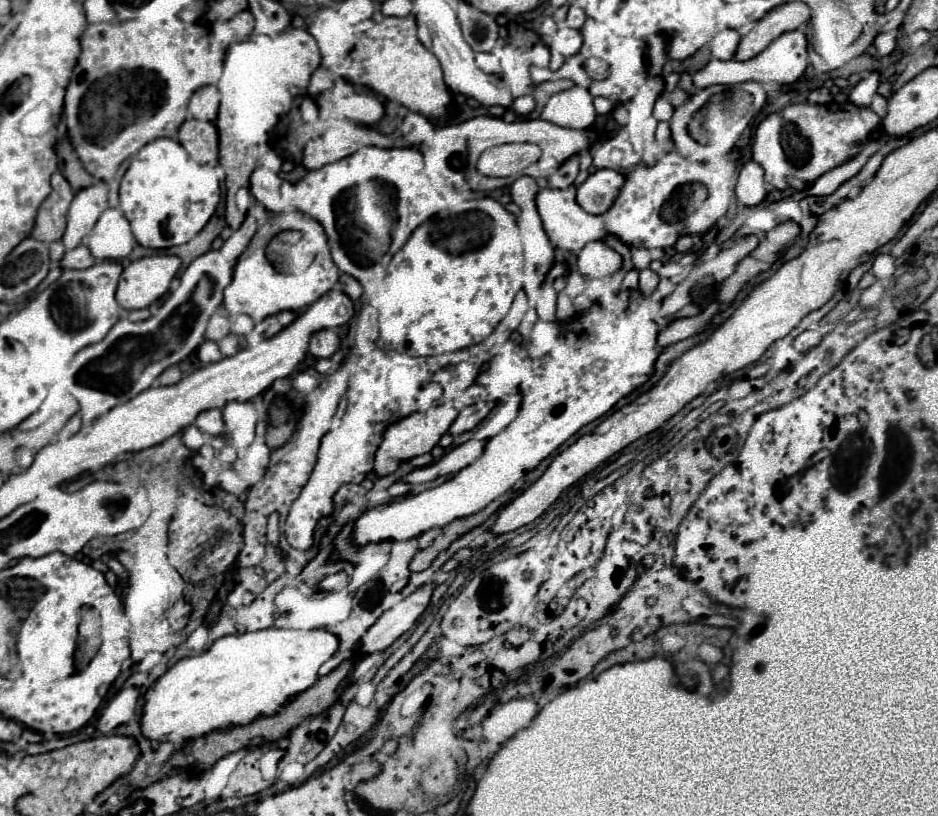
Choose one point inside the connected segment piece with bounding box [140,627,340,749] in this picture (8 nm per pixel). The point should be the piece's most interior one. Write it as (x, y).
(242, 677)

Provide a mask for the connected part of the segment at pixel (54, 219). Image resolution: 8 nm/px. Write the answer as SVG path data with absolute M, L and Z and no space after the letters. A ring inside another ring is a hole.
M60 173L52 175L52 189L54 191L50 193L50 197L42 203L38 211L36 225L32 231L32 237L44 243L62 239L66 231L66 213L74 199L74 191L70 183Z

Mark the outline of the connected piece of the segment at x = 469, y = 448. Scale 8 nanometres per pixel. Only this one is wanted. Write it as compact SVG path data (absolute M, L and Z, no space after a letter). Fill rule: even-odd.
M466 441L454 449L450 449L442 459L438 459L436 463L428 465L428 467L422 467L422 469L414 469L410 475L406 475L402 481L406 483L412 483L412 485L418 485L418 483L428 483L428 481L434 481L442 475L452 475L452 473L458 473L462 471L464 467L472 465L484 451L484 445L486 441Z

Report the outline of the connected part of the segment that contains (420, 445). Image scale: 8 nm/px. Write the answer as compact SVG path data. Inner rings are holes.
M432 409L426 413L414 413L386 429L384 441L382 441L380 449L376 451L376 461L374 461L374 473L378 477L386 477L386 475L394 473L404 461L424 455L424 453L430 453L438 445L440 437L448 431L452 421L450 421L450 417L434 417L436 411L440 411L440 409Z

